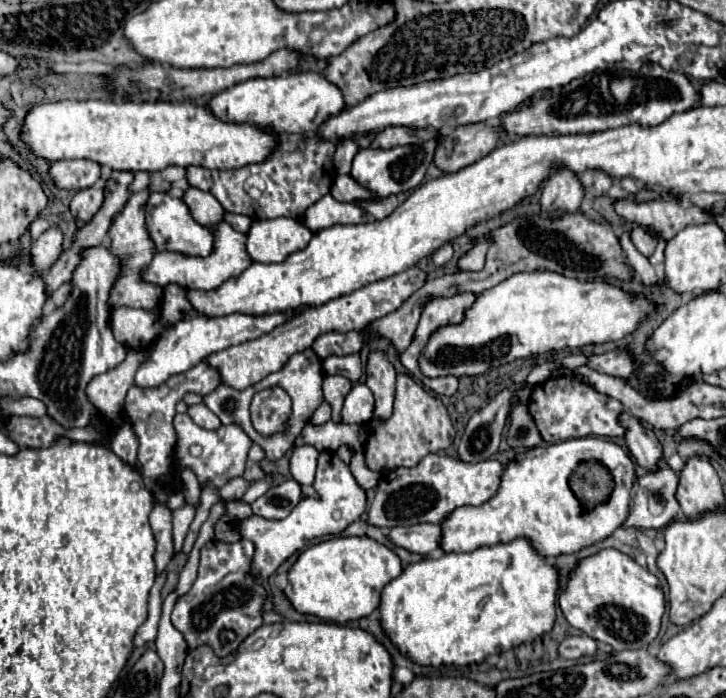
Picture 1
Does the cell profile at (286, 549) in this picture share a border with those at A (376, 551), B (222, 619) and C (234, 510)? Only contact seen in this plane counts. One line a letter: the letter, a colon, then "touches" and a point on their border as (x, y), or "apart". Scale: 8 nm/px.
A: touches (304, 547)
B: touches (250, 558)
C: touches (244, 517)

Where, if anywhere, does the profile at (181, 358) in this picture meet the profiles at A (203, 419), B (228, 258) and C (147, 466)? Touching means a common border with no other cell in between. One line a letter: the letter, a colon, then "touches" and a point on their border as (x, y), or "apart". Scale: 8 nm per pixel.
A: apart
B: touches (176, 283)
C: touches (168, 377)

